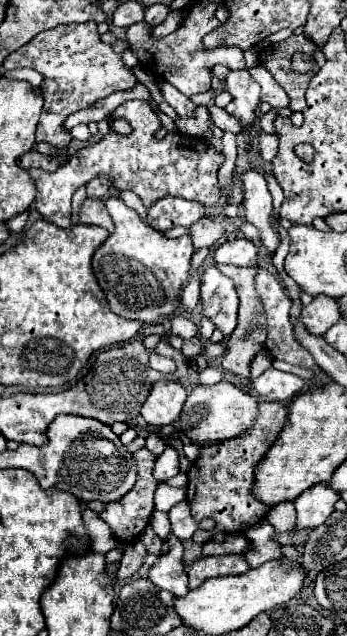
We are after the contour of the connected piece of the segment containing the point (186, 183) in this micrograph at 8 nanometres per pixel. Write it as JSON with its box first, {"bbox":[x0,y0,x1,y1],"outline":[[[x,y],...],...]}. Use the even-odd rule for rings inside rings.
{"bbox":[29,101,225,227],"outline":[[[125,101],[111,115],[109,121],[125,119],[133,127],[131,135],[117,135],[113,129],[103,135],[99,141],[83,147],[77,155],[69,157],[57,171],[49,173],[43,169],[31,169],[29,175],[37,185],[37,211],[57,227],[71,227],[71,197],[73,193],[89,183],[93,177],[109,177],[115,189],[133,191],[143,205],[149,209],[161,197],[183,197],[189,201],[199,201],[205,207],[211,207],[219,201],[217,189],[217,171],[225,161],[225,155],[217,151],[209,141],[187,137],[179,131],[169,131],[163,141],[155,141],[153,133],[163,125],[156,113],[151,111],[147,101]],[[207,197],[207,199],[193,199]]]}

